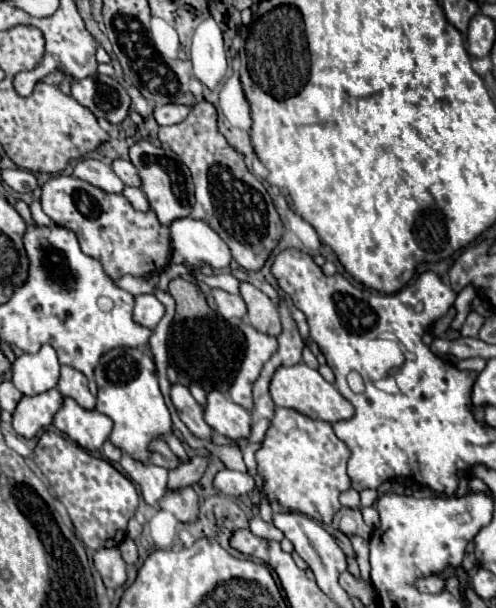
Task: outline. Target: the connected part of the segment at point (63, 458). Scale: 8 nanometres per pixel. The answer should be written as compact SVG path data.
M52 430L40 436L34 452L38 470L48 478L58 500L66 506L70 520L84 544L92 550L118 546L124 540L128 520L134 516L138 506L138 492L134 484L112 464L108 464L108 460L86 454L78 444Z

